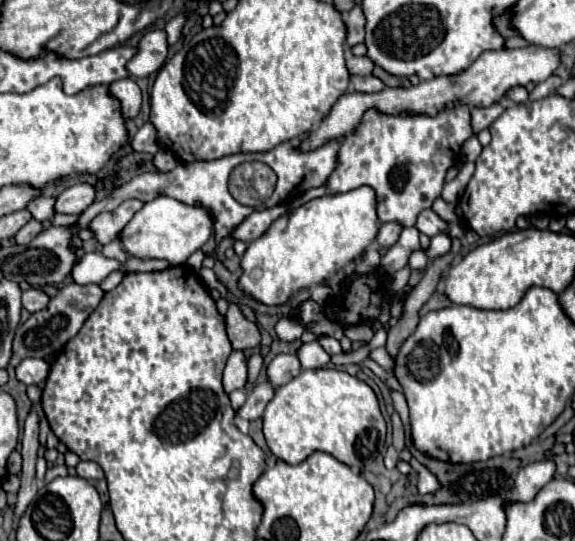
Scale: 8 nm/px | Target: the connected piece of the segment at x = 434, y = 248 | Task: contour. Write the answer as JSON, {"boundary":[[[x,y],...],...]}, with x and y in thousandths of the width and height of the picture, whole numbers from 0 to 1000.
{"boundary":[[[770,431],[760,434],[760,438],[750,438],[750,449],[743,457],[743,475],[746,479],[757,479],[763,471],[774,471],[781,464],[781,453],[784,453],[784,442],[774,438]]]}

